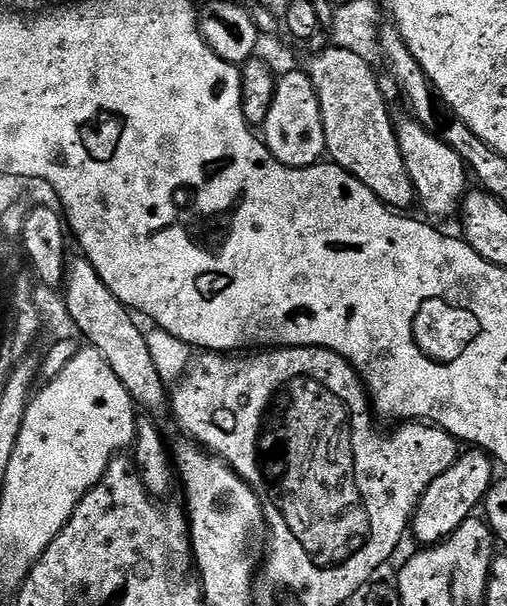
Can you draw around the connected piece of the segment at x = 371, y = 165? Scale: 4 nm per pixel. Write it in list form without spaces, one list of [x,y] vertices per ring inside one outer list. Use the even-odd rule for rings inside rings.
[[[328,46],[317,55],[310,55],[308,60],[307,71],[313,80],[323,114],[325,150],[328,159],[338,164],[344,172],[350,172],[359,182],[363,182],[363,186],[367,186],[367,190],[376,194],[382,204],[394,210],[409,210],[417,200],[417,191],[407,174],[407,166],[399,150],[395,120],[389,117],[389,108],[385,105],[381,84],[373,73],[374,65],[357,54],[336,46]]]

